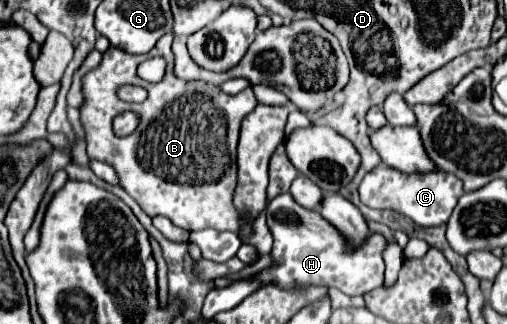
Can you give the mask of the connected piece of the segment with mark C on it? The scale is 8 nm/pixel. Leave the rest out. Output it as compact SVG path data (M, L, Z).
M380 164L372 172L368 172L360 184L360 200L370 208L388 208L398 210L400 214L412 218L420 226L440 226L446 224L454 206L458 204L458 198L464 194L460 178L436 170L430 174L404 174L396 172L394 168L388 168Z

